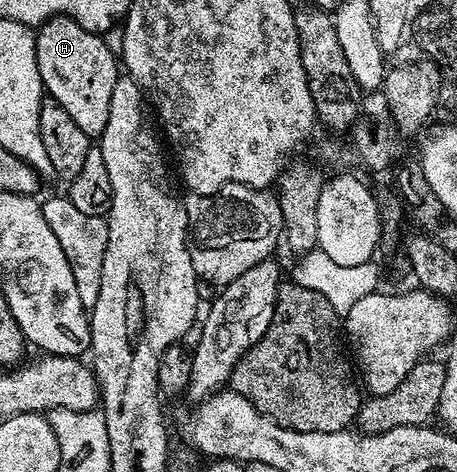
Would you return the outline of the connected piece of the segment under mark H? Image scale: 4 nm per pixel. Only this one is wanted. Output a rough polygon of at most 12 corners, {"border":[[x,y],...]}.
{"border":[[69,16],[35,29],[45,93],[99,138],[118,56]]}

